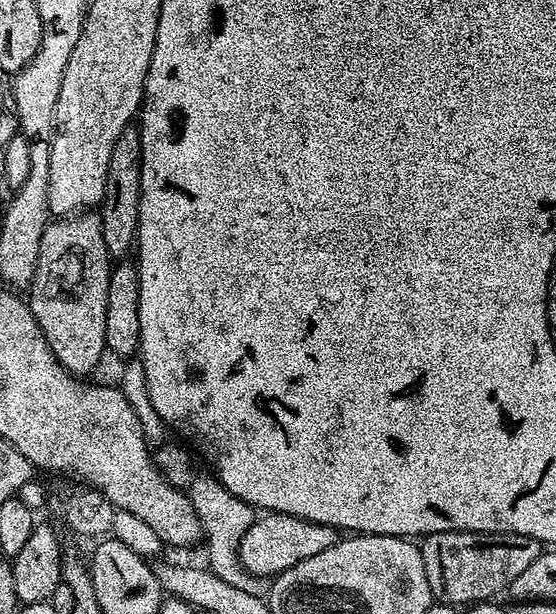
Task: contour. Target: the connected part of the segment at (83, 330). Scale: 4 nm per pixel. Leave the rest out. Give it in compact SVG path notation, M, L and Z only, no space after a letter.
M94 210L77 215L56 218L48 222L41 237L41 249L37 257L37 269L29 288L29 306L53 357L76 377L87 377L105 355L105 309L109 297L109 277L113 260L105 249L105 237L101 233L101 221Z

